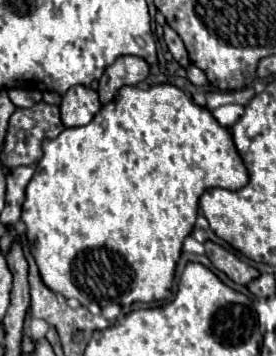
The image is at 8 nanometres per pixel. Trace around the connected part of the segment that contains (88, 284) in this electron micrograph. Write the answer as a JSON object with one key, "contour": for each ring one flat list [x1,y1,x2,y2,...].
{"contour":[[163,83,155,85,149,89,139,89,139,87,121,87,115,95,115,99,93,117,89,125,83,127,69,127,65,129,59,137,55,139,45,139,43,141,43,157,35,167,35,175,31,183,27,185,27,197,23,203,23,223,27,225,27,239,31,243,31,253,35,257,35,263,39,267,43,283,63,295,65,299,77,299,83,307,89,307,91,303,97,303,99,307,105,307,109,303,119,303,129,307,135,301,141,303,151,303,151,301,165,301,171,299,171,287,173,287,173,277,175,277,175,265,181,255,181,245,183,239,191,233,195,219,197,219,197,209,199,209,199,197,203,195,205,189,209,187,225,187,229,191,237,191,245,187,249,181,247,169,243,165,241,155,235,149,231,131,223,127,209,109,199,107,193,103,189,95,185,95,179,87]]}

